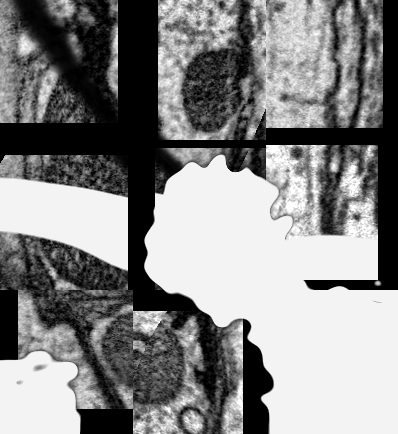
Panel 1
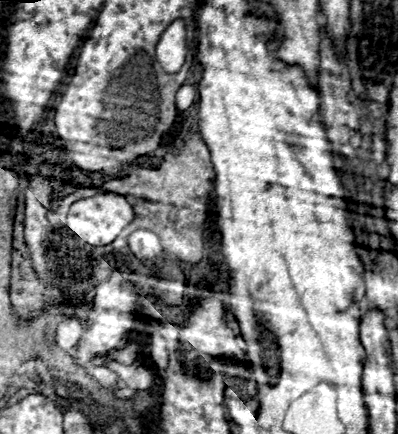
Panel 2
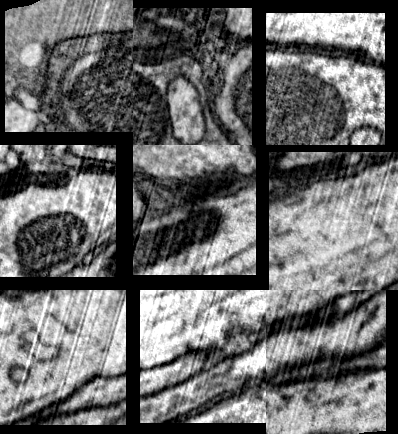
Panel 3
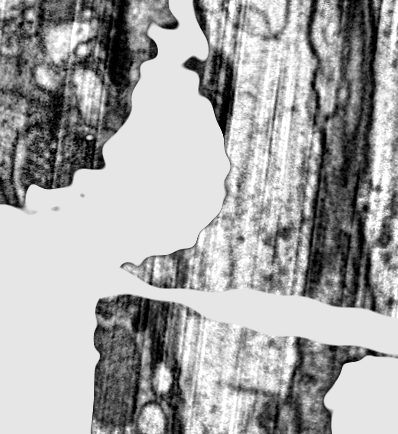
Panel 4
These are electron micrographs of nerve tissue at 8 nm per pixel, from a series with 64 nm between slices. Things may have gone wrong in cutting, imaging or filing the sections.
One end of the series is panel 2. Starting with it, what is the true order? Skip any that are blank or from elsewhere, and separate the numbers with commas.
2, 4, 3, 1

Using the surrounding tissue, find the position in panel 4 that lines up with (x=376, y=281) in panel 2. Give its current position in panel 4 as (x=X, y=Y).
(x=333, y=137)

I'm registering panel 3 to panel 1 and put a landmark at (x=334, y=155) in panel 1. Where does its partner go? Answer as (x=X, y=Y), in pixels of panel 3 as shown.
(x=234, y=344)

